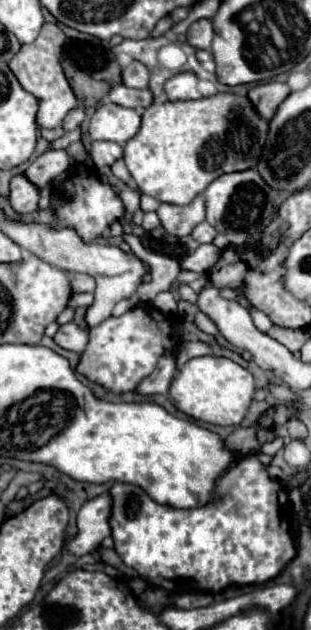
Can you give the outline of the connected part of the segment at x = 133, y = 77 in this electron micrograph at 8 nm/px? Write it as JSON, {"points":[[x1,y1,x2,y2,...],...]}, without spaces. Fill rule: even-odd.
{"points":[[131,62,125,70,123,70,123,84,129,88,147,88,149,82,149,70,145,64,141,62]]}

